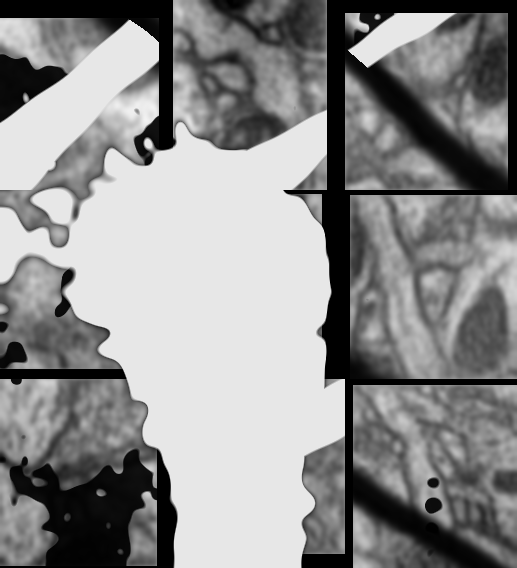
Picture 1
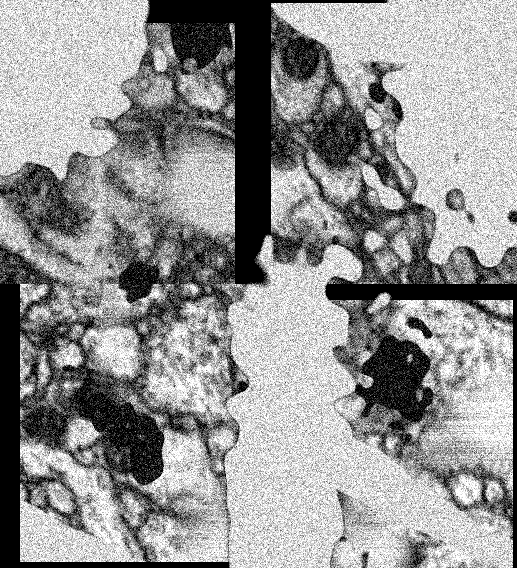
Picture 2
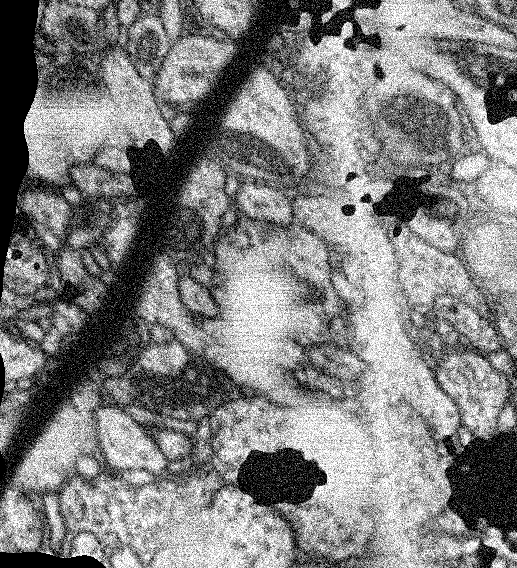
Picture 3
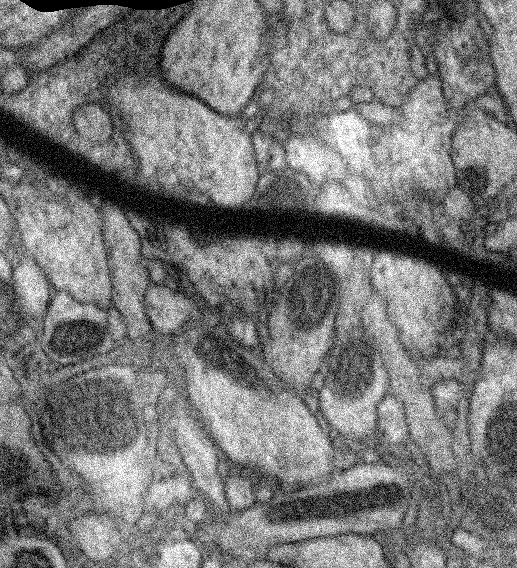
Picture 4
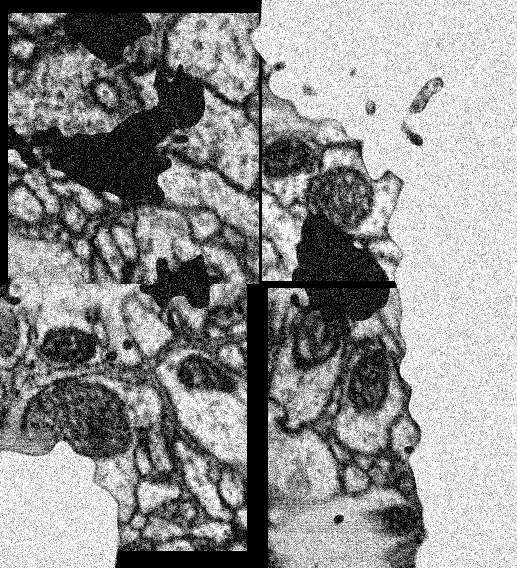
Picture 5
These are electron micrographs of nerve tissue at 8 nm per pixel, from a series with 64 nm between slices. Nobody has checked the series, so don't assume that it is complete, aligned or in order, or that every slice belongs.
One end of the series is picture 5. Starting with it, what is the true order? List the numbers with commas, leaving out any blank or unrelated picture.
5, 4, 1, 3, 2

